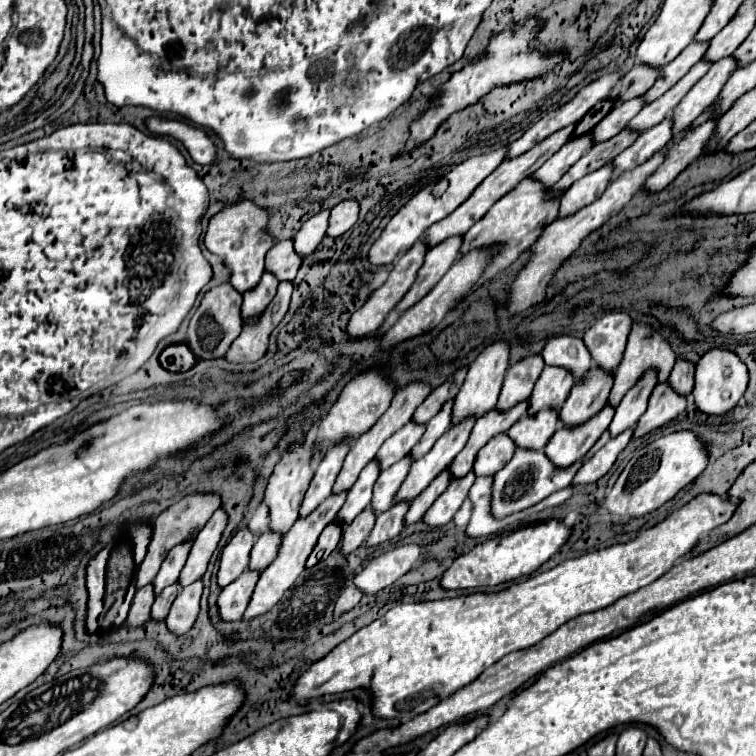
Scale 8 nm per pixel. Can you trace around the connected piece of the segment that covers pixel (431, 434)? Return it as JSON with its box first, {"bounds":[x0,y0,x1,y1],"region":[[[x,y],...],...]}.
{"bounds":[411,400,453,460],"region":[[[447,400],[447,402],[441,406],[439,414],[433,416],[433,418],[427,422],[427,430],[425,430],[423,438],[419,440],[419,444],[413,446],[411,456],[413,456],[415,460],[421,458],[421,456],[425,456],[425,454],[433,448],[433,444],[437,442],[437,438],[443,436],[445,430],[449,430],[451,418],[453,418],[453,400]]]}

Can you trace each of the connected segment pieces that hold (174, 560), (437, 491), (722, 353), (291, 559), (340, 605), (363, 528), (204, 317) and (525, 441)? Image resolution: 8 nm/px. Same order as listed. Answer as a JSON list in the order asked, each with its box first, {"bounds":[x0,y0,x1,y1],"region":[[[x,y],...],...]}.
[{"bounds":[153,538,193,594],"region":[[[187,538],[185,542],[177,544],[177,546],[173,546],[173,548],[169,550],[169,556],[163,560],[161,570],[159,570],[157,578],[153,580],[153,586],[155,586],[155,592],[157,592],[157,594],[159,594],[165,586],[169,586],[169,584],[173,584],[173,582],[179,580],[179,574],[181,574],[181,570],[183,570],[183,566],[185,566],[185,560],[187,560],[187,554],[189,554],[189,550],[191,550],[191,544],[193,544],[193,540]]]},{"bounds":[405,468,453,524],"region":[[[445,468],[413,502],[411,502],[411,508],[405,516],[405,524],[413,524],[417,520],[423,518],[423,514],[429,510],[429,506],[445,492],[445,488],[449,486],[449,482],[453,480],[453,474],[449,472],[449,468]]]},{"bounds":[693,348,747,414],"region":[[[713,348],[705,352],[699,362],[695,364],[695,386],[693,386],[693,400],[697,408],[705,414],[723,414],[737,406],[739,398],[747,388],[747,366],[741,358],[725,348]]]},{"bounds":[243,490,347,620],"region":[[[345,490],[339,492],[339,494],[331,494],[331,496],[329,496],[323,504],[319,504],[309,516],[297,518],[295,524],[289,528],[289,532],[283,534],[283,542],[281,542],[281,546],[279,546],[279,552],[277,552],[275,560],[261,572],[261,578],[259,578],[257,588],[255,588],[255,592],[253,592],[253,598],[251,598],[251,602],[249,602],[249,606],[247,606],[245,614],[243,614],[245,620],[251,620],[251,618],[255,618],[255,616],[259,616],[259,614],[263,614],[263,612],[267,612],[273,604],[277,604],[277,600],[281,600],[281,596],[285,594],[285,590],[287,590],[287,588],[297,580],[297,576],[303,572],[303,566],[305,566],[305,562],[307,562],[311,550],[315,548],[319,534],[323,532],[323,528],[325,528],[331,520],[335,520],[337,512],[341,510],[341,506],[343,506],[343,502],[345,502],[345,496],[347,496]]]},{"bounds":[335,586,363,616],"region":[[[347,586],[347,588],[341,592],[341,596],[339,596],[337,604],[335,604],[335,616],[351,610],[351,608],[361,600],[361,596],[363,596],[363,592],[361,592],[357,586]]]},{"bounds":[341,506,375,554],"region":[[[369,506],[369,508],[365,508],[365,512],[361,512],[361,516],[357,516],[357,520],[353,520],[349,526],[343,528],[345,532],[343,532],[341,552],[349,554],[349,552],[353,552],[357,546],[361,546],[361,544],[367,540],[373,524],[375,524],[375,512],[373,512],[373,508]]]},{"bounds":[187,282,243,360],"region":[[[229,282],[215,290],[209,290],[203,296],[199,308],[195,310],[195,314],[189,322],[189,330],[187,330],[187,346],[191,348],[191,352],[195,354],[197,360],[215,360],[215,358],[225,356],[225,352],[229,350],[233,340],[243,330],[241,314],[239,314],[241,300],[243,300],[243,296],[239,292],[233,292],[233,286]]]},{"bounds":[507,408,559,450],"region":[[[545,408],[533,416],[525,416],[519,422],[515,422],[507,434],[515,440],[519,448],[531,448],[531,450],[543,450],[553,432],[559,426],[559,414],[553,408]]]}]

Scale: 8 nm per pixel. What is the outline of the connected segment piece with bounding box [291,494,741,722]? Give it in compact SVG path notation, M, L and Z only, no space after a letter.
M697 494L683 508L671 512L665 520L641 532L637 538L629 542L613 544L613 546L583 554L579 558L565 560L547 572L533 574L527 580L515 582L499 592L471 592L467 596L427 600L427 602L415 602L415 604L399 604L391 608L385 616L377 618L375 622L361 628L345 642L341 642L325 658L315 662L307 672L301 674L291 694L297 702L307 702L323 694L355 690L359 686L371 688L375 694L375 714L377 716L399 718L401 722L413 720L417 714L431 710L433 706L437 706L439 702L443 702L445 698L461 690L463 686L477 680L477 676L481 676L483 670L499 662L503 656L515 650L531 648L533 644L547 638L553 630L563 626L565 622L581 614L607 608L615 604L619 598L633 594L639 588L655 582L665 572L669 572L675 566L675 562L687 558L691 550L697 546L697 542L709 536L711 530L725 524L735 514L739 504L741 500L733 500L729 496Z

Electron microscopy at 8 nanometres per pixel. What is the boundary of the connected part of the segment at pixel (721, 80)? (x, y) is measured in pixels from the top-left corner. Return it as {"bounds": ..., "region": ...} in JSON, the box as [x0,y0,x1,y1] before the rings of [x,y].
{"bounds":[671,56,735,134],"region":[[[727,56],[725,60],[719,60],[709,68],[709,72],[687,92],[687,96],[673,110],[671,114],[673,134],[687,130],[695,122],[695,118],[701,116],[713,104],[713,100],[719,96],[723,84],[729,80],[733,70],[735,70],[735,64],[731,56]]]}

